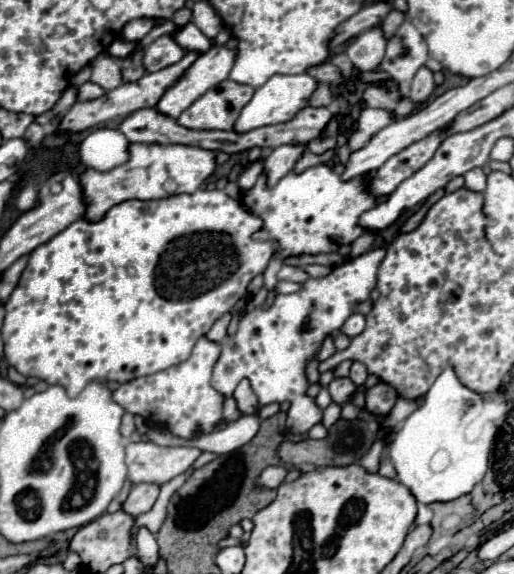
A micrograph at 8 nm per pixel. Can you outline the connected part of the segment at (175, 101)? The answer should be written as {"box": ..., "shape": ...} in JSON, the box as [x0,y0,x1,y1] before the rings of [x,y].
{"box":[155,46,235,118],"shape":[[[213,46],[209,52],[201,54],[171,88],[167,88],[155,110],[169,118],[179,118],[179,114],[189,108],[199,96],[203,96],[203,92],[217,86],[229,76],[233,62],[235,50]]]}

